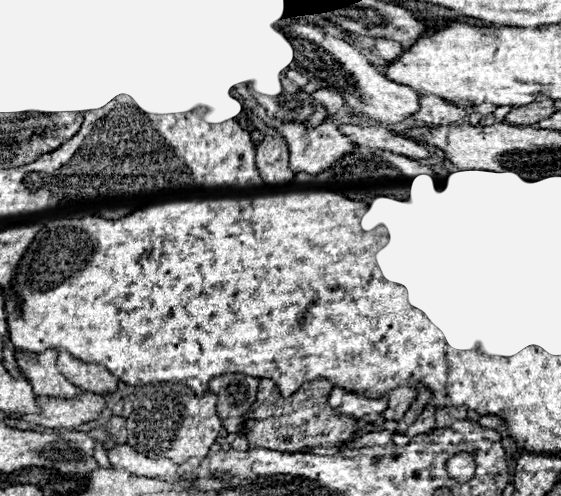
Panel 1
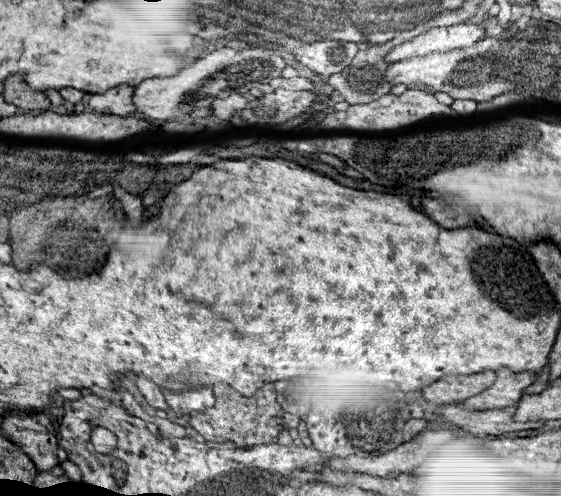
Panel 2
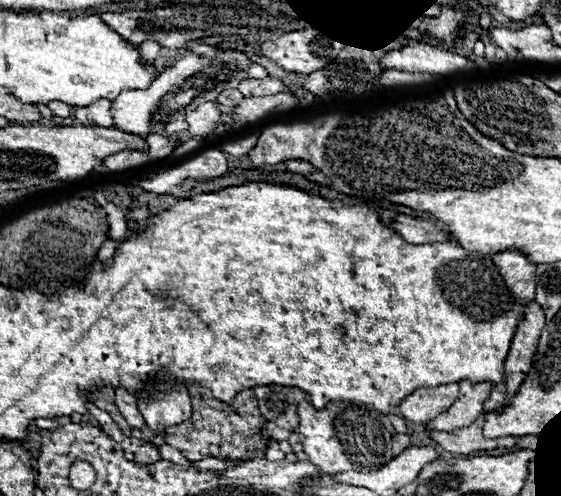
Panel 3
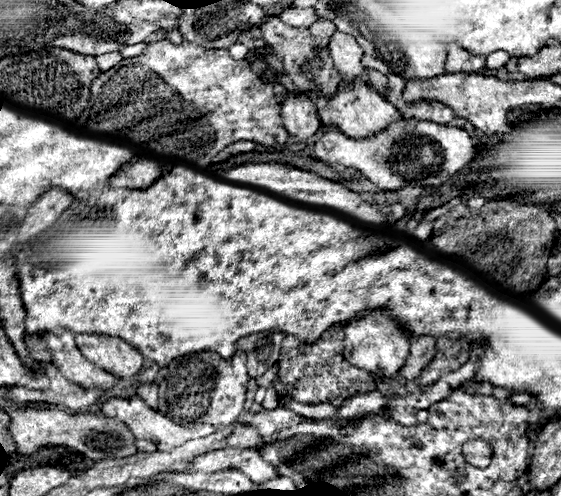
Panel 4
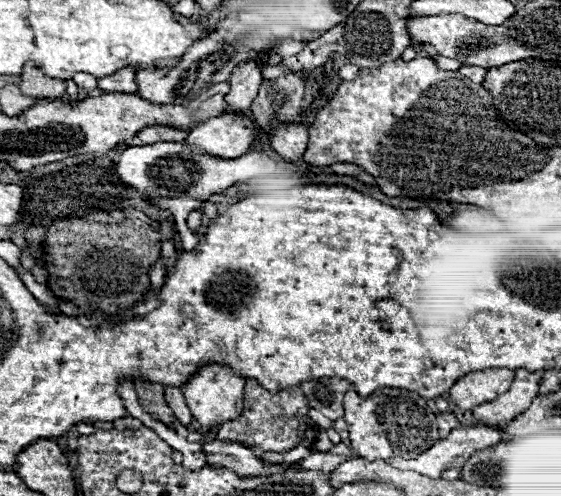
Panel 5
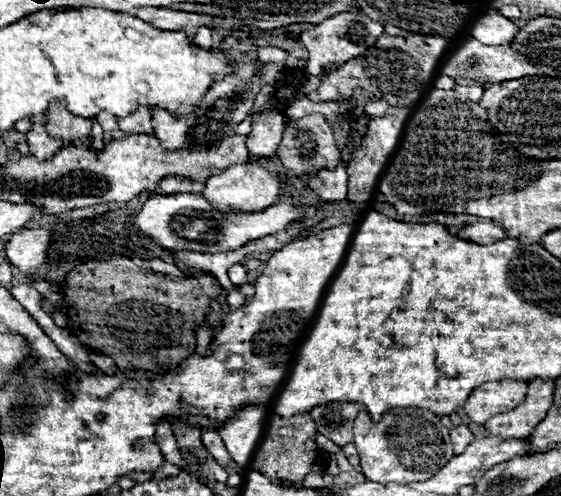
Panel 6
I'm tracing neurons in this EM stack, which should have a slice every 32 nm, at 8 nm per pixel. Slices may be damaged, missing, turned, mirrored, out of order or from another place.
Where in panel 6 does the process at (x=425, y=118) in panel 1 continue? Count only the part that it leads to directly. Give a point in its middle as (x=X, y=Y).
(x=142, y=122)

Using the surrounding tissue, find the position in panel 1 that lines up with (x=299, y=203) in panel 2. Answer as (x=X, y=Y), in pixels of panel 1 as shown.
(x=242, y=211)

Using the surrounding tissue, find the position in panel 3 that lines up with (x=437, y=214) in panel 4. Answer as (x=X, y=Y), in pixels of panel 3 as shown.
(x=109, y=209)

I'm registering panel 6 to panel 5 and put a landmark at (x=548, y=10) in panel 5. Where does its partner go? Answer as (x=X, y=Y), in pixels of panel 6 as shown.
(x=549, y=29)

